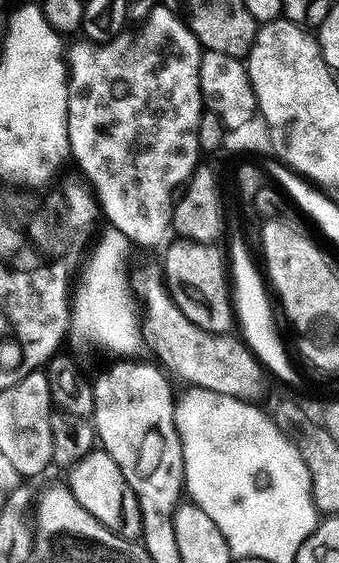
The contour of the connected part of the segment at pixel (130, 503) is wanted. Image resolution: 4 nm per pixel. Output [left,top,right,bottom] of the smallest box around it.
[66,449,141,540]

